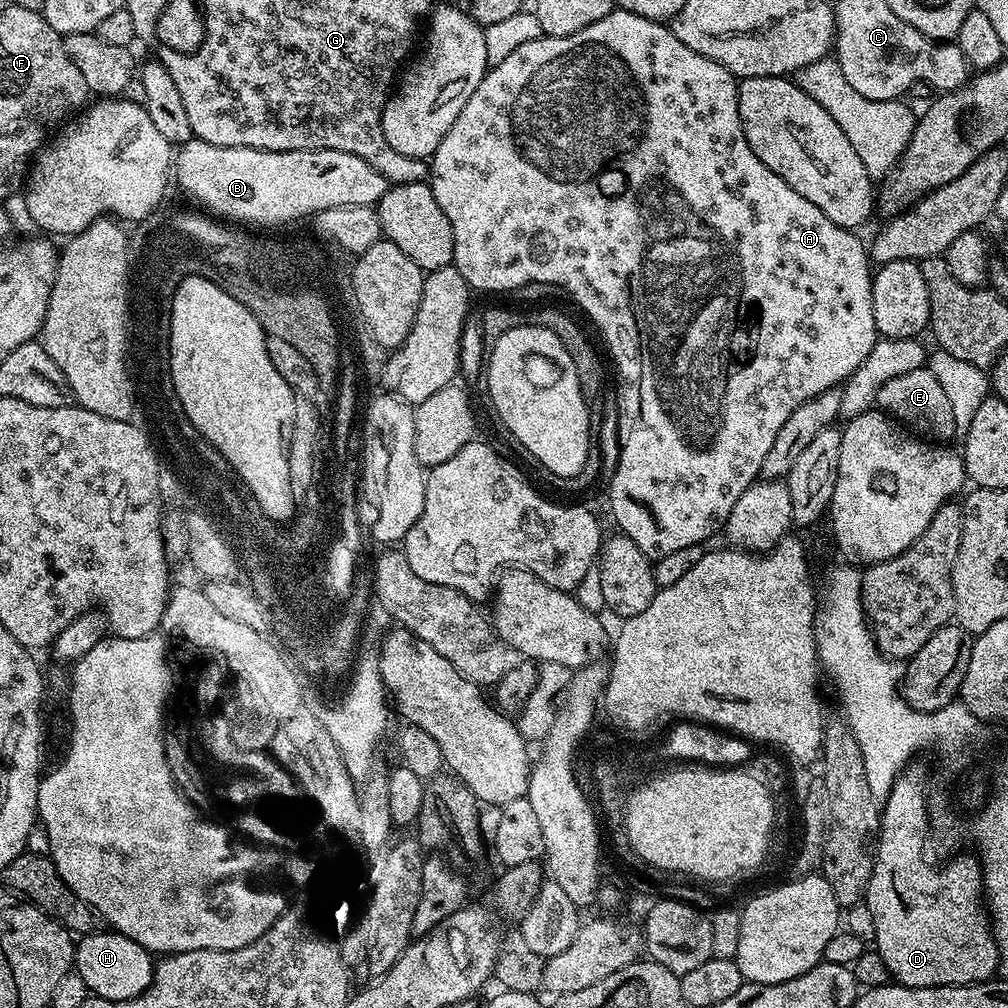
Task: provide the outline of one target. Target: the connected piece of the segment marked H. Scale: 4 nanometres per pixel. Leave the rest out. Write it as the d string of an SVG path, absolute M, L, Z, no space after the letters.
M97 930L81 935L75 945L74 971L82 978L82 982L86 982L91 995L123 1002L138 998L138 994L151 986L153 953L134 942L134 938L126 938L115 930Z

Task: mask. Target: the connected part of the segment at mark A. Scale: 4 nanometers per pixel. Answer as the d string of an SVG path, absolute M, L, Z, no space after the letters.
M613 10L613 12L611 12L611 13L610 13L610 14L609 14L609 15L608 15L608 16L607 16L607 17L606 17L606 18L602 18L602 19L601 19L601 20L599 20L599 21L598 21L598 22L594 22L594 23L593 23L593 24L591 24L591 25L590 25L590 26L586 26L586 27L585 27L585 28L583 28L583 29L582 29L582 30L578 30L578 31L577 31L577 32L575 32L575 33L574 33L574 34L570 34L570 35L569 35L569 36L546 36L546 35L542 35L542 37L540 37L540 39L538 39L538 40L534 40L534 41L530 41L530 42L526 42L526 44L525 44L525 45L522 45L522 46L520 46L520 47L518 47L518 49L516 49L516 50L514 50L514 52L513 52L513 53L512 53L512 54L510 54L510 56L509 56L509 57L508 57L508 58L506 58L506 59L504 59L504 60L502 60L502 62L500 62L500 63L498 63L498 64L494 64L494 65L491 65L491 67L489 67L489 69L488 69L488 71L487 71L487 72L485 72L485 73L484 73L484 77L483 77L483 78L482 78L482 82L478 82L478 86L477 86L477 87L476 87L476 89L475 89L475 90L474 90L474 94L470 94L470 102L466 102L466 106L465 106L465 107L464 107L464 109L463 109L463 110L462 110L462 114L458 114L458 118L454 118L454 126L450 126L450 130L446 130L446 138L442 138L442 142L438 142L438 150L434 150L434 154L433 154L433 155L432 155L432 157L431 157L431 158L430 158L430 187L431 187L431 189L432 189L432 193L433 193L433 194L434 194L434 198L435 198L435 199L436 199L436 201L437 201L437 202L438 202L438 206L442 206L442 214L446 214L446 218L450 218L450 230L454 230L454 258L453 258L453 259L452 259L452 264L453 264L453 265L454 265L454 267L455 267L455 268L457 268L457 270L459 270L459 272L460 272L460 273L461 273L461 274L462 274L462 278L466 278L466 282L467 282L467 283L468 283L468 286L469 286L469 288L471 288L471 289L473 289L473 290L475 290L475 291L476 291L476 292L477 292L477 293L480 293L480 292L512 292L512 291L514 291L514 290L515 290L515 288L524 288L524 287L526 287L526 286L527 286L527 284L553 284L553 286L554 286L554 287L556 287L556 288L561 288L561 290L562 290L562 291L564 291L564 292L569 292L569 294L570 294L570 295L572 295L572 300L573 300L573 302L574 302L574 303L576 303L576 304L577 304L577 306L578 306L578 307L580 307L580 308L581 308L581 310L582 310L582 311L584 311L584 312L585 312L585 314L586 314L586 315L588 315L588 316L589 316L589 318L590 318L590 319L592 319L592 320L593 320L593 322L594 322L594 323L596 323L596 324L597 324L597 326L598 326L598 327L600 327L600 332L601 332L601 334L602 334L602 335L604 335L604 340L605 340L605 342L606 342L606 343L608 343L608 348L609 348L609 350L610 350L610 351L612 351L612 356L613 356L613 358L614 358L614 359L616 359L616 364L617 364L617 366L618 366L618 367L620 367L620 376L621 376L621 378L622 378L622 379L624 379L624 380L625 380L625 382L626 382L626 383L628 383L628 389L626 389L626 390L625 390L625 392L624 392L624 432L625 432L625 434L626 434L626 435L628 435L628 437L626 437L626 438L625 438L625 440L624 440L624 445L622 445L622 446L621 446L621 448L620 448L620 461L618 461L618 462L617 462L617 464L616 464L616 473L614 473L614 474L613 474L613 476L612 476L612 485L610 485L610 486L609 486L609 488L608 488L608 504L609 504L609 506L610 506L610 507L612 507L612 516L613 516L613 518L614 518L614 519L616 519L616 524L617 524L617 526L618 526L618 527L620 527L620 528L617 528L617 529L619 529L619 531L620 531L620 532L621 532L621 533L623 533L623 535L626 535L626 536L628 536L628 537L630 537L630 539L631 539L631 540L632 540L632 541L633 541L633 542L634 542L634 546L638 546L638 550L642 550L642 554L646 554L646 555L647 555L647 556L648 556L648 558L649 558L649 560L651 560L651 561L653 561L653 562L655 562L655 561L658 561L658 560L661 560L661 559L662 559L662 558L666 558L666 554L670 554L670 553L672 553L672 552L673 552L673 550L682 550L682 549L683 549L683 548L684 548L684 547L685 547L685 546L694 546L694 545L695 545L695 544L704 544L704 543L705 543L705 542L708 542L708 539L710 539L710 538L711 538L711 536L712 536L712 535L714 535L714 534L715 534L715 532L717 532L717 533L719 533L719 532L720 532L720 531L721 531L721 529L723 529L723 526L724 526L724 523L725 523L725 522L726 522L726 521L727 521L727 520L728 520L728 519L729 519L729 518L730 518L730 510L734 510L734 502L738 502L738 498L742 498L742 494L743 494L743 493L744 493L744 491L746 491L746 490L747 490L747 488L749 488L749 487L750 487L750 486L751 486L751 484L755 484L755 483L757 483L757 480L758 480L758 477L759 477L759 476L760 476L760 475L761 475L761 473L763 473L763 470L764 470L764 463L765 463L765 462L766 462L766 453L768 453L768 451L769 451L769 450L770 450L770 446L774 446L774 438L778 438L778 430L782 430L782 426L783 426L783 424L784 424L784 423L786 423L786 418L790 418L790 414L794 414L794 410L798 410L798 406L802 406L802 402L806 402L806 401L807 401L807 400L809 400L809 399L810 399L810 398L814 398L814 397L815 397L815 396L817 396L817 395L818 395L818 394L822 394L822 393L823 393L823 392L825 392L825 390L827 390L827 389L828 389L828 388L835 388L835 387L837 387L837 386L840 386L840 385L843 385L843 383L844 383L844 381L846 381L846 380L848 380L848 379L850 379L850 378L851 378L851 377L852 377L852 375L853 375L853 374L854 374L854 370L858 370L858 366L862 366L862 362L866 362L866 354L870 354L870 350L871 350L871 349L872 349L872 348L873 348L873 346L875 346L875 344L876 344L876 341L877 341L877 339L878 339L878 333L877 333L877 331L876 331L876 323L875 323L875 322L874 322L874 310L873 310L873 309L872 309L872 277L873 277L873 275L874 275L874 272L873 272L873 269L872 269L872 268L871 268L871 267L870 267L870 252L869 252L869 249L868 249L868 248L867 248L867 247L866 247L866 244L865 244L865 241L864 241L864 244L863 244L863 242L862 242L862 241L860 241L860 240L859 240L859 238L858 238L858 237L856 237L856 235L857 235L857 233L856 233L856 232L855 232L855 231L853 231L853 229L850 229L850 228L843 228L843 227L842 227L842 226L838 226L838 225L837 225L837 224L835 224L835 223L834 223L834 222L830 222L830 218L826 218L826 214L822 214L822 210L818 210L818 206L814 206L814 202L806 202L806 198L802 198L802 194L798 194L798 190L790 190L790 186L786 186L786 182L782 182L782 178L778 178L778 174L774 174L774 170L770 170L770 169L769 169L769 168L767 168L767 167L766 167L766 166L762 166L762 162L761 162L761 161L760 161L760 159L759 159L759 158L758 158L758 154L754 154L754 150L750 150L750 146L749 146L749 145L748 145L748 143L747 143L747 142L746 142L746 134L745 134L745 133L744 133L744 131L743 131L743 130L742 130L742 122L741 122L741 121L740 121L740 115L739 115L739 114L738 114L738 94L737 94L737 93L736 93L736 89L737 89L737 87L738 87L738 80L737 80L737 77L735 77L735 76L733 76L733 75L732 75L732 72L731 72L731 71L730 71L730 70L726 70L726 66L722 66L722 65L721 65L721 64L719 64L719 63L718 63L718 62L714 62L714 61L713 61L713 60L711 60L711 59L710 59L710 58L706 58L706 57L705 57L705 56L703 56L703 55L702 55L702 54L698 54L698 50L690 50L690 46L685 46L685 45L684 45L684 44L683 44L683 43L682 43L682 42L678 42L678 38L677 38L677 37L676 37L676 36L675 36L675 35L674 35L674 34L673 34L673 32L672 32L672 30L671 30L671 27L669 27L669 25L668 25L668 24L667 24L667 23L664 23L664 22L661 22L661 21L658 21L658 20L647 20L647 19L646 19L646 18L642 18L642 17L641 17L641 16L639 16L639 15L638 15L638 14L634 14L634 13L633 13L633 12L625 12L625 11L623 11L623 10Z

